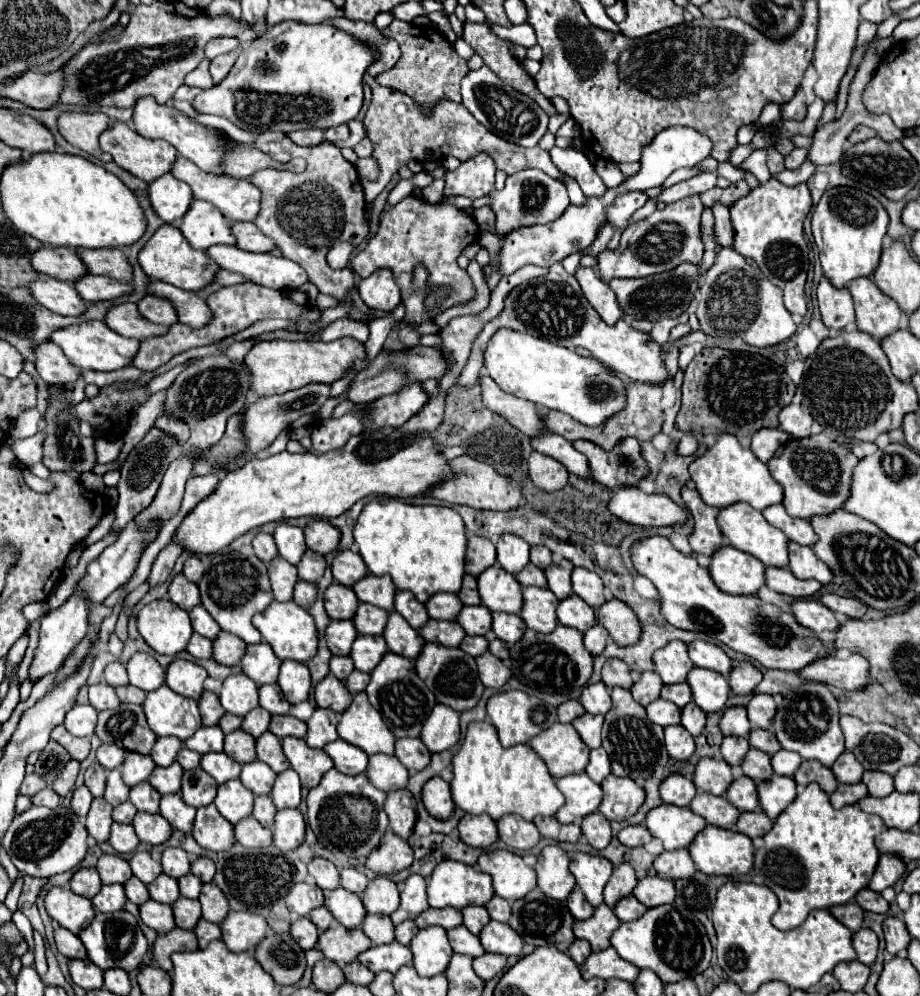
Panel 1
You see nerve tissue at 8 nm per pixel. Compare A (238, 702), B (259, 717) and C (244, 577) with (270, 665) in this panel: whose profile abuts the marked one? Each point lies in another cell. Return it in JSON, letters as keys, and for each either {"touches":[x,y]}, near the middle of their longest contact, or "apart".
{"A":{"touches":[250,678]},"B":"apart","C":{"touches":[255,643]}}

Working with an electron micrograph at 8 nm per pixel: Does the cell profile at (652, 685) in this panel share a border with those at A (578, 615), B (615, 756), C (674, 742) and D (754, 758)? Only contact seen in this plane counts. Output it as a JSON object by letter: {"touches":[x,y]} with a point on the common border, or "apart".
{"A":"apart","B":{"touches":[636,700]},"C":"apart","D":"apart"}

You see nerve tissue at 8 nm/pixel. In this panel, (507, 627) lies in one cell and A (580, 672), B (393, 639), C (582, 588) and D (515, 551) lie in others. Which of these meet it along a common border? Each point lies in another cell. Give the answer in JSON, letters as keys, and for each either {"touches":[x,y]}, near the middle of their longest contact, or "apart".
{"A":{"touches":[519,639]},"B":"apart","C":"apart","D":"apart"}

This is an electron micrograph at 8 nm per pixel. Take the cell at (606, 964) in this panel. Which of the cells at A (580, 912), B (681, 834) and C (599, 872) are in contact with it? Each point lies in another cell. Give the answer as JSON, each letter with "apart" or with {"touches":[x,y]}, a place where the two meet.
{"A":"apart","B":"apart","C":"apart"}

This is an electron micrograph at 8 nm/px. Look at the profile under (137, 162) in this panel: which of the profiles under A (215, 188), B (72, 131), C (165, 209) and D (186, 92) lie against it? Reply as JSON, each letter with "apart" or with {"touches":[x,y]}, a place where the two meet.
{"A":{"touches":[173,162]},"B":{"touches":[99,142]},"C":{"touches":[157,177]},"D":"apart"}

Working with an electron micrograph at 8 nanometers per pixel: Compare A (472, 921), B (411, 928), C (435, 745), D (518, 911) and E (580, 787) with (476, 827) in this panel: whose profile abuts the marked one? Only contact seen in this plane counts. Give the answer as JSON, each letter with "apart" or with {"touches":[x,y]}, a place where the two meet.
{"A":"apart","B":"apart","C":"apart","D":"apart","E":"apart"}

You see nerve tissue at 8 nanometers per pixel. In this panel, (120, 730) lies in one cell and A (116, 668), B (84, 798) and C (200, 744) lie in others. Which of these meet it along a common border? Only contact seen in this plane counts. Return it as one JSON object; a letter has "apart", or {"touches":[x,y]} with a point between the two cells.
{"A":"apart","B":"apart","C":"apart"}

